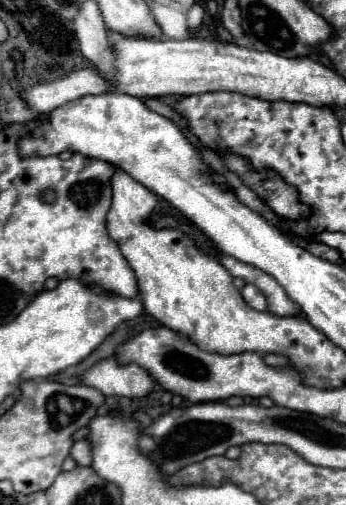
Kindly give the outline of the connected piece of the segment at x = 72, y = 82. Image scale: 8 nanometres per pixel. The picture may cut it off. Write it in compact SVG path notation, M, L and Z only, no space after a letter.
M74 68L58 80L28 88L26 104L38 114L48 114L54 108L64 106L66 102L72 102L86 94L102 94L106 88L108 84L94 68Z

